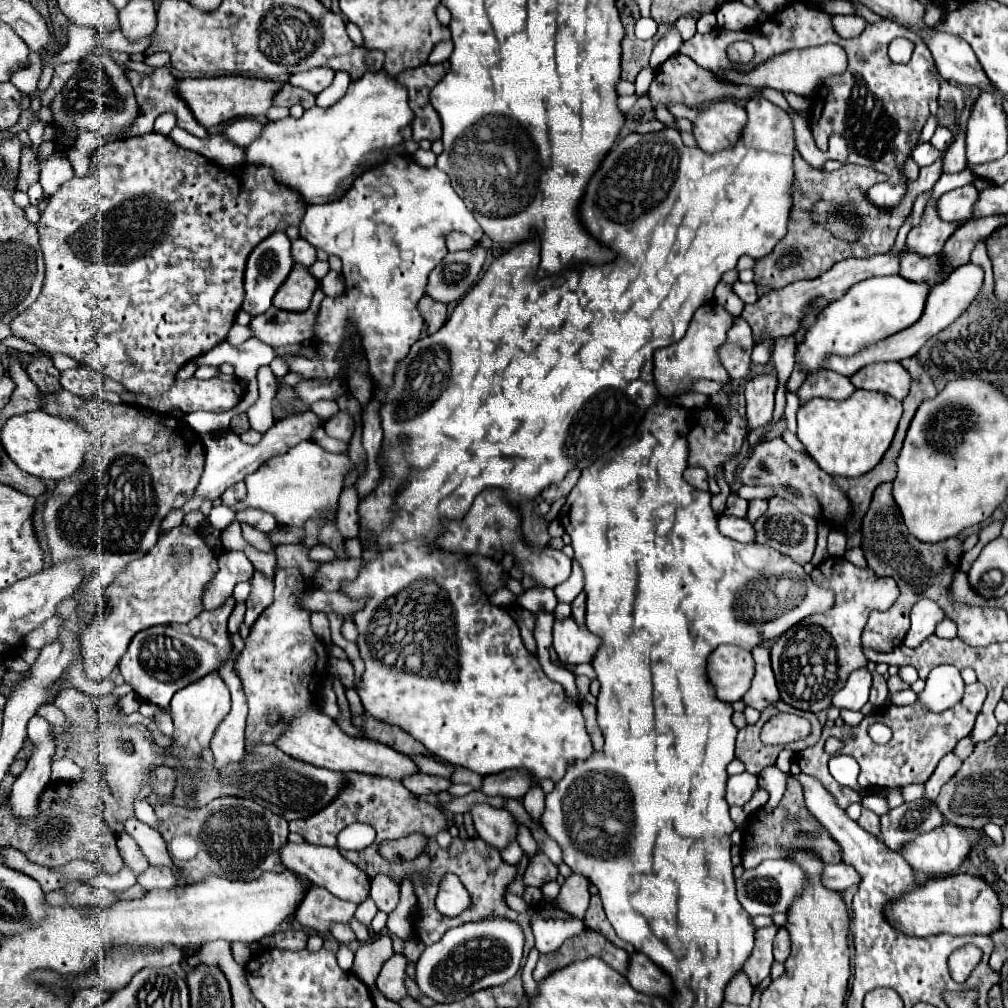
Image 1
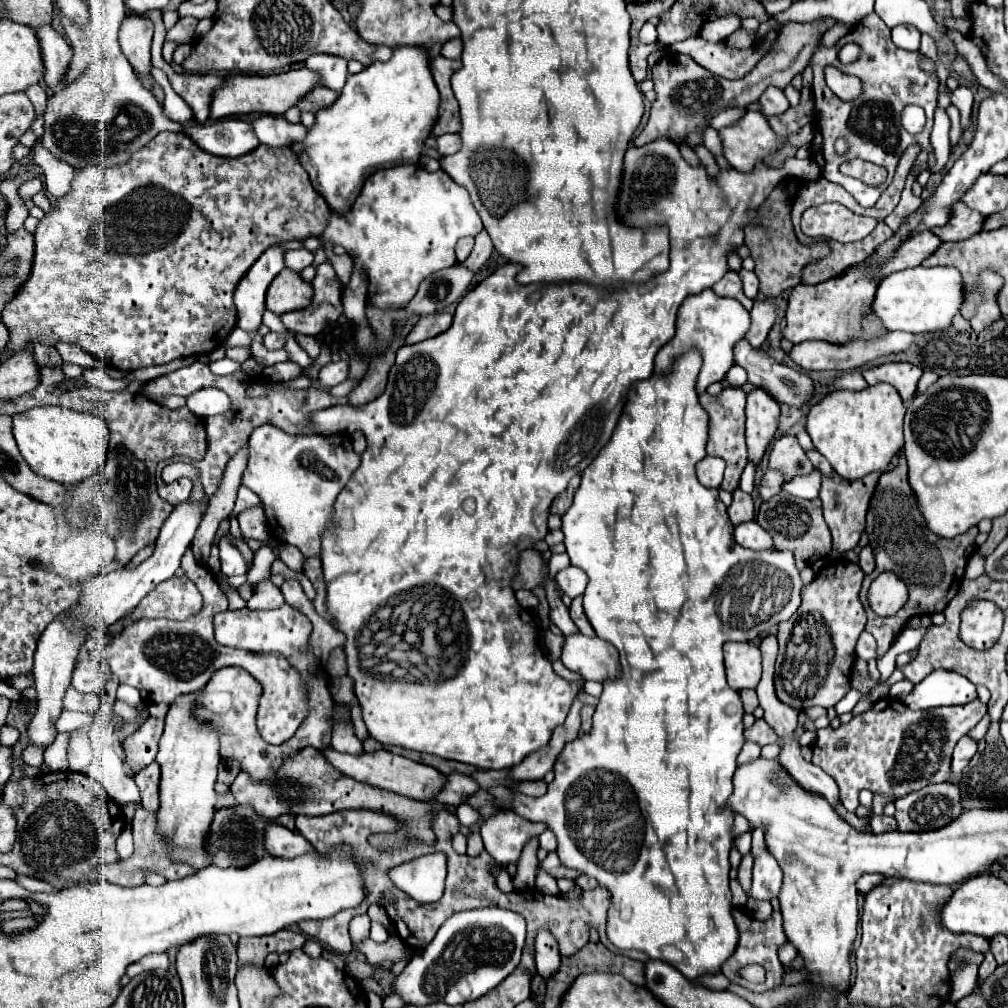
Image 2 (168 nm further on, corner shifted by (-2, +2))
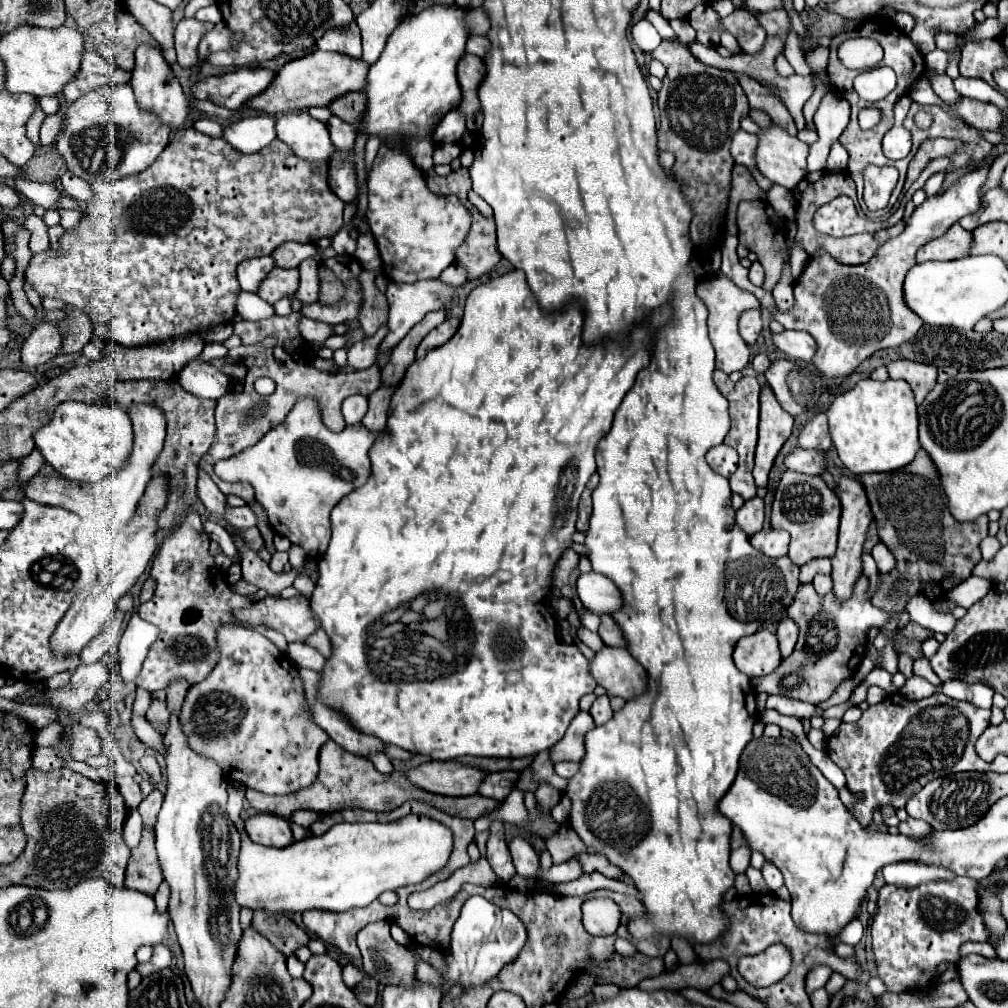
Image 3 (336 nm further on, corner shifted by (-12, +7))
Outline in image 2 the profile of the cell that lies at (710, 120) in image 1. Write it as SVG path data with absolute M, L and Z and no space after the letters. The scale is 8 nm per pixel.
M748 110L738 122L720 128L722 154L730 166L748 172L758 160L778 150L784 140L776 138L760 112Z

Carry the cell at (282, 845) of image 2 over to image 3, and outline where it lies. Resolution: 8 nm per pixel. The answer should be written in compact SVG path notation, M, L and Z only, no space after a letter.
M252 815L246 819L246 833L254 843L270 847L286 847L294 841L290 821L276 815Z

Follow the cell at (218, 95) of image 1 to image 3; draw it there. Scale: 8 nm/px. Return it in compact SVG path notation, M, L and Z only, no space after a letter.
M312 51L300 59L294 59L290 63L286 63L272 87L268 87L268 91L264 91L262 95L256 95L248 101L250 107L266 111L270 115L276 113L286 113L286 111L296 111L296 109L304 109L304 107L328 107L330 101L334 101L336 97L342 97L346 93L352 91L364 91L366 89L366 75L368 75L368 63L364 59L354 59L350 55L344 53L326 53L326 51Z

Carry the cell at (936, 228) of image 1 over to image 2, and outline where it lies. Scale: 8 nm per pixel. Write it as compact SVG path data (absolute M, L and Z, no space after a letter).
M956 202L952 206L950 220L944 226L940 226L940 228L932 228L930 232L936 234L942 242L966 240L966 238L974 236L976 232L980 232L982 218L986 218L986 216L974 214L974 210L970 210L968 206L962 206L962 202Z

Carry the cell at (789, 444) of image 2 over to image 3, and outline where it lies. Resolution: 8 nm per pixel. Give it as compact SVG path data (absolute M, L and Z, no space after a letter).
M826 413L814 415L814 419L804 425L804 429L798 435L798 447L820 449L820 451L826 451L826 449L832 447L832 437L830 437L830 431L828 431Z

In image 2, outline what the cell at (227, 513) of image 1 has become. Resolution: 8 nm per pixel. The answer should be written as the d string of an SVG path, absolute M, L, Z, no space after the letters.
M222 536L218 540L218 548L220 548L222 572L226 576L238 576L238 574L246 574L248 572L246 558L242 556L242 552L234 546L234 542L228 536Z

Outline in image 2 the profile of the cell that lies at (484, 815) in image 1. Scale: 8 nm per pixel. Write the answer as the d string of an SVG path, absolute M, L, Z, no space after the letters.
M498 810L480 822L480 836L488 854L502 866L518 862L524 844L546 830L546 824L534 824L512 810Z

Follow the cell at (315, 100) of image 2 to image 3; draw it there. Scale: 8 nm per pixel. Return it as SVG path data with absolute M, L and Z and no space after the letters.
M348 93L330 103L330 111L350 125L358 125L366 111L366 95L364 93Z

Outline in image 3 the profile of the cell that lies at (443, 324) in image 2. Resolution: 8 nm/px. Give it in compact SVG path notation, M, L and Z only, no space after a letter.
M448 317L442 325L438 325L434 331L430 331L430 333L424 337L424 341L418 345L418 349L416 349L416 359L422 359L422 357L426 355L426 351L436 349L436 347L448 343L448 341L454 337L454 333L458 331L458 325L460 325L458 319Z

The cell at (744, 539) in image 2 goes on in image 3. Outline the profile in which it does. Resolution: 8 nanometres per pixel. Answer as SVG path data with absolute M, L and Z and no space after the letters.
M770 529L770 531L760 531L756 535L750 537L750 543L754 549L758 549L760 553L764 553L766 557L778 559L784 557L788 553L788 533L780 531L780 529Z

